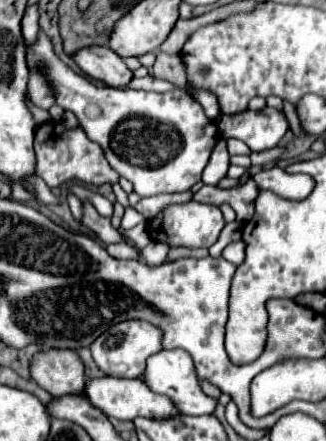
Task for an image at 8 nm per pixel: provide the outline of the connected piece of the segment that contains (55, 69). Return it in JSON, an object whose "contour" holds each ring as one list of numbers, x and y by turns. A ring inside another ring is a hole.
{"contour":[[44,30,38,32,36,42,28,48,26,60,32,72,44,76,56,104,76,114,88,138,102,146,110,166,134,184,136,194,176,194,200,182,202,170,216,146,216,126,206,118,204,108,184,90,158,94,96,86,56,56,52,40]]}

